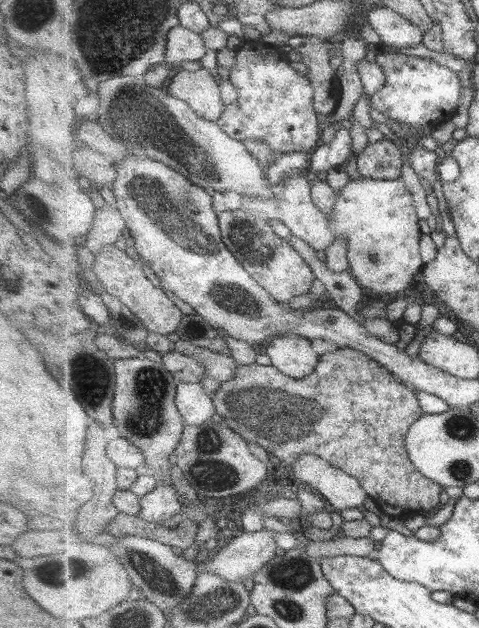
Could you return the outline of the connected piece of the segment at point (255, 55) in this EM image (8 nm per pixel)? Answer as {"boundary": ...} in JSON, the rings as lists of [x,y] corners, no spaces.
{"boundary":[[[258,41],[247,42],[236,50],[236,62],[230,68],[229,79],[239,89],[240,97],[227,105],[217,124],[230,137],[240,141],[262,138],[272,151],[282,154],[310,151],[320,141],[320,119],[314,107],[314,86],[294,67],[275,45]]]}

